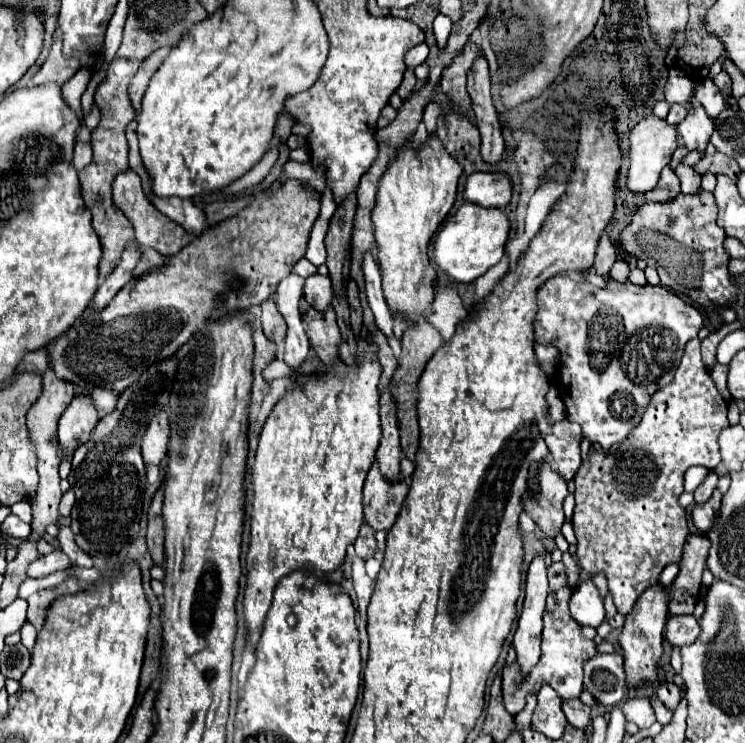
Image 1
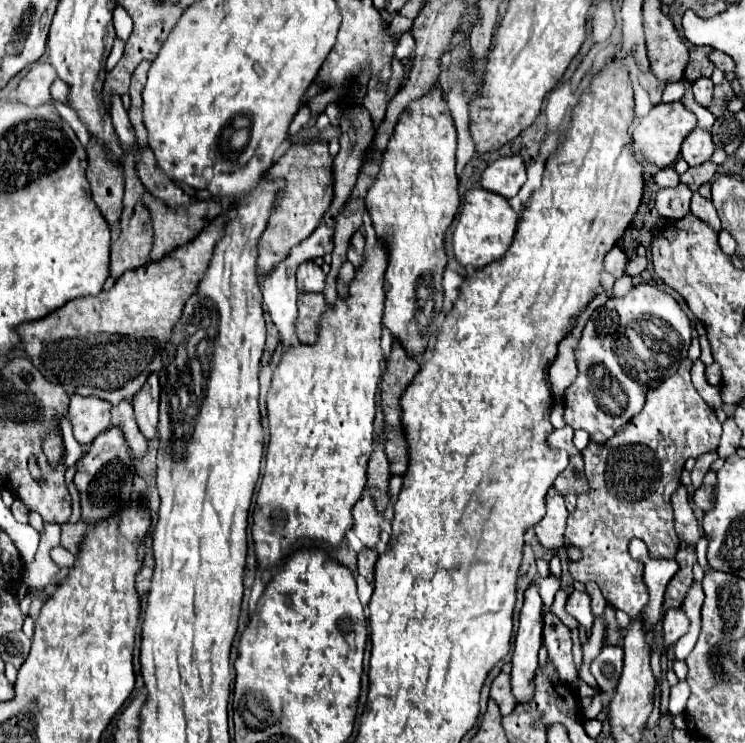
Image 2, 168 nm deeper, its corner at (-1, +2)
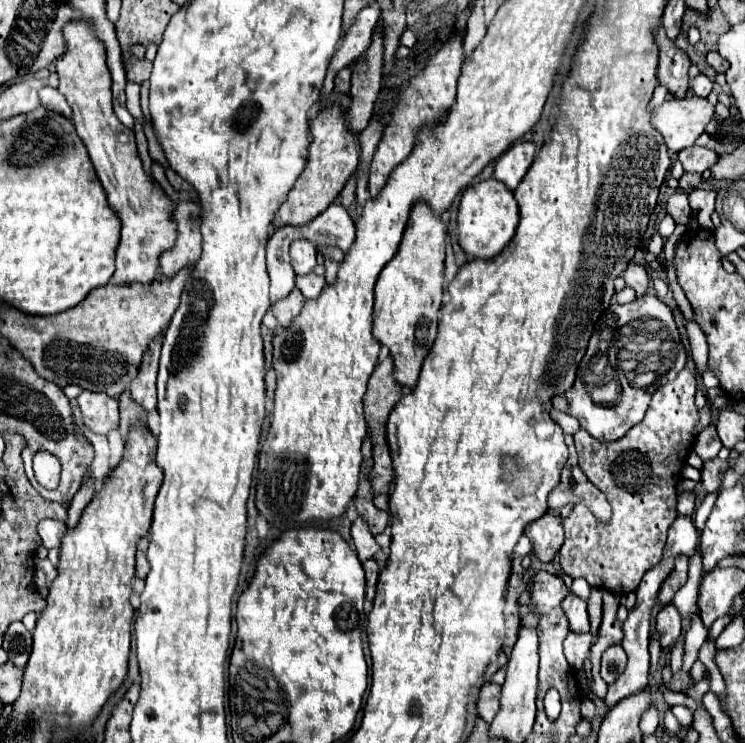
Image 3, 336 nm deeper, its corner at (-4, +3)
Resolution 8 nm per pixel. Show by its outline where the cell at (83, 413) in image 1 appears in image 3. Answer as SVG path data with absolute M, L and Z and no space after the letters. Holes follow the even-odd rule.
M83 391L77 397L79 411L83 417L83 425L97 435L107 435L109 431L119 427L119 403L113 397L105 397L105 393L89 393Z

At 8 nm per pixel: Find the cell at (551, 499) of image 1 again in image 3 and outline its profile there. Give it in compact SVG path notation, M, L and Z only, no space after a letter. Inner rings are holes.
M547 511L541 519L533 521L525 535L531 539L535 555L541 561L551 561L555 553L559 553L563 545L563 519L559 517L559 511Z

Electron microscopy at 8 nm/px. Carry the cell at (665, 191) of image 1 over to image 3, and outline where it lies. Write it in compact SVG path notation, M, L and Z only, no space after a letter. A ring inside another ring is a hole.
M675 191L669 201L667 201L667 215L671 215L675 219L677 225L687 225L691 221L691 207L689 207L689 193L685 191Z

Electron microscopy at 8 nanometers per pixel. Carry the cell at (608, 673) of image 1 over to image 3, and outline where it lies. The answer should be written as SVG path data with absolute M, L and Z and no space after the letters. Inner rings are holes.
M613 645L603 653L603 661L601 661L601 677L605 683L613 683L617 681L617 677L625 671L627 665L627 653L621 645Z

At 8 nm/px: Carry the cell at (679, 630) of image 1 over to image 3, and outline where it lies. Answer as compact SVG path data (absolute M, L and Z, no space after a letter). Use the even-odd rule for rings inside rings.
M665 605L659 613L657 613L657 625L655 625L657 633L661 635L659 643L663 649L671 649L675 645L675 641L681 635L681 615L675 609L675 605Z

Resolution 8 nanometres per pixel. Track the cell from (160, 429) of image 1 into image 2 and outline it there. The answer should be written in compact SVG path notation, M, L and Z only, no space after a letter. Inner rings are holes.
M150 374L146 380L146 386L142 386L140 392L132 398L134 414L136 414L136 424L140 432L152 440L156 438L156 424L159 417L160 382L159 374Z

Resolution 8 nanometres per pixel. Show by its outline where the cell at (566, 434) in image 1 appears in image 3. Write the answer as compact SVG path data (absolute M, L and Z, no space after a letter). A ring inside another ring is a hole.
M565 435L565 445L569 447L569 459L561 473L561 483L549 495L549 509L561 509L565 505L583 503L593 511L599 521L609 521L609 503L605 495L585 477L577 463L577 451L573 445L573 437Z

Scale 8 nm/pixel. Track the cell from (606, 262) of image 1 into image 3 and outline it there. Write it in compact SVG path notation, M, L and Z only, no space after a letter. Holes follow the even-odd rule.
M629 263L627 269L621 273L621 277L625 279L625 283L627 283L629 287L633 287L633 289L637 291L637 297L647 291L649 275L647 275L647 269L645 269L645 267L635 265L635 263Z

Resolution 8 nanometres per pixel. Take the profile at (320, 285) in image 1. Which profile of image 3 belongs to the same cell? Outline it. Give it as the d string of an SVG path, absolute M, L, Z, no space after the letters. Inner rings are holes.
M297 239L291 245L291 265L295 269L297 275L309 275L313 273L317 261L315 261L317 249L313 247L313 243L305 241L305 239Z

